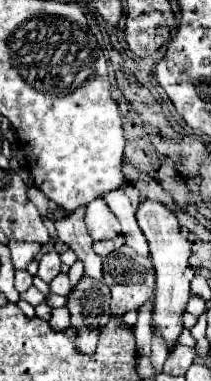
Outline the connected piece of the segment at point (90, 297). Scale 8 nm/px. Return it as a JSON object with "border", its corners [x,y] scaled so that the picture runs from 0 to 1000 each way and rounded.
{"border":[[[384,724],[374,745],[327,772],[327,819],[336,856],[374,866],[365,877],[365,919],[431,929],[460,908],[469,866],[517,845],[517,793],[526,766],[498,740]]]}

